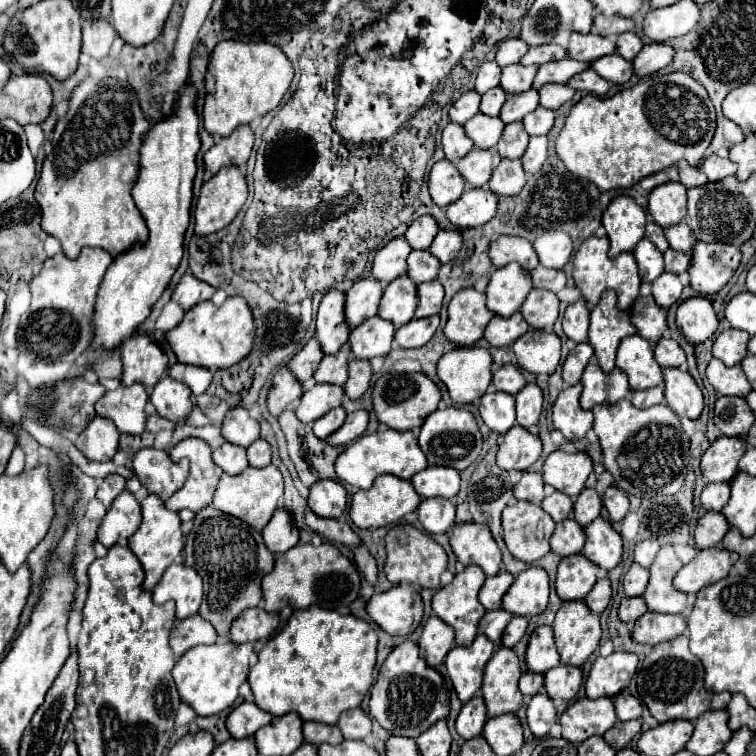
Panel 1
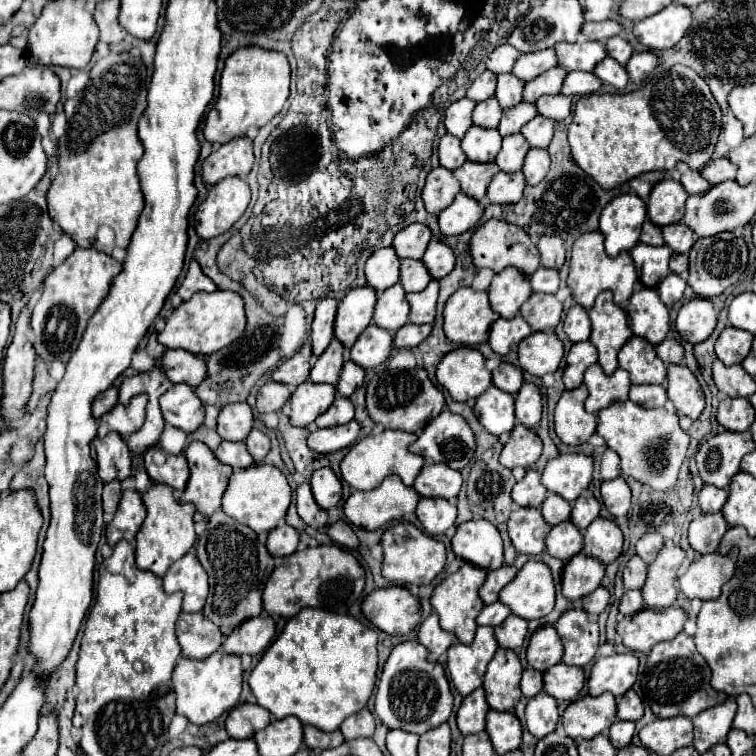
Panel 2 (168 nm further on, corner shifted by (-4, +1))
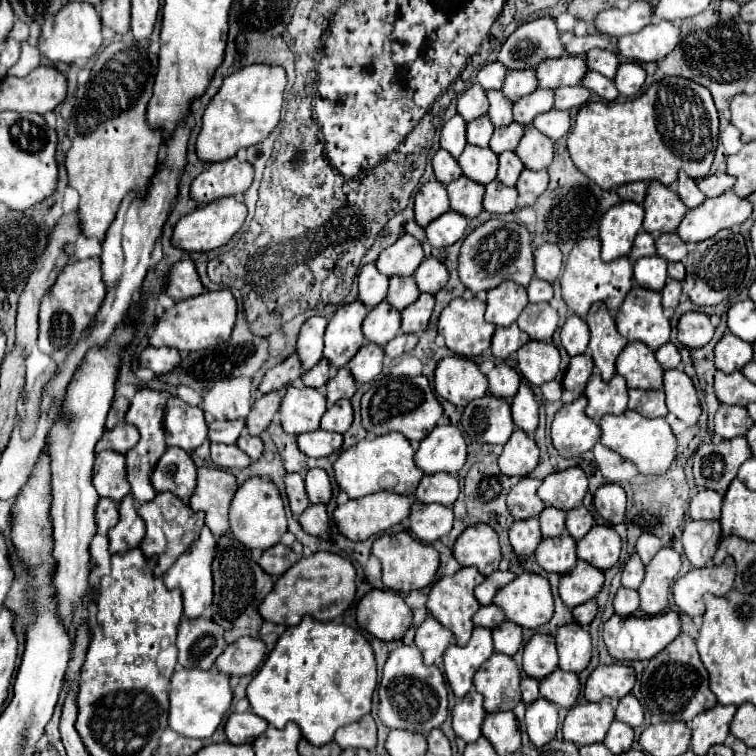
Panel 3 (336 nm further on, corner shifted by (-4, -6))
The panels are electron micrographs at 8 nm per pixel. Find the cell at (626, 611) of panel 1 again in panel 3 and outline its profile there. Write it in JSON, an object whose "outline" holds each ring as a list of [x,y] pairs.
{"outline":[[[621,587],[613,597],[613,607],[617,615],[633,615],[639,609],[639,593],[635,589]]]}

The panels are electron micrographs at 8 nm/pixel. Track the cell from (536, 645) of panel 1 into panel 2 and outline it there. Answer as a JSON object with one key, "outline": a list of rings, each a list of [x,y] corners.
{"outline":[[[541,626],[527,646],[527,662],[539,672],[547,672],[551,666],[559,664],[563,656],[563,644],[553,626]]]}

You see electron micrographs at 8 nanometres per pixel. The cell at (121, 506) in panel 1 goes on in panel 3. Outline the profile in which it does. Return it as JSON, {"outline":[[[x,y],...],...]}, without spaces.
{"outline":[[[127,495],[119,503],[119,523],[109,531],[109,551],[123,553],[141,545],[145,535],[143,519],[137,515],[137,503],[133,495]]]}

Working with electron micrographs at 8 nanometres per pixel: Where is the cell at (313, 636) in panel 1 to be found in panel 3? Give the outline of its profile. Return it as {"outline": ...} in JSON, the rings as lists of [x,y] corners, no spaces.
{"outline":[[[305,617],[299,625],[287,627],[285,633],[279,637],[275,649],[269,653],[267,661],[253,677],[253,681],[247,685],[247,699],[251,711],[263,717],[269,725],[281,729],[289,721],[293,721],[301,727],[301,733],[309,743],[325,745],[333,739],[339,727],[351,725],[371,711],[371,699],[375,687],[377,687],[375,657],[363,633],[345,623],[333,623],[333,621],[315,623],[315,619]]]}

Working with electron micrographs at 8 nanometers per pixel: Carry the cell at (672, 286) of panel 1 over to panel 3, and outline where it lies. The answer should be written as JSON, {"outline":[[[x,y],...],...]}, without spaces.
{"outline":[[[667,279],[667,285],[661,289],[661,295],[663,295],[663,307],[675,309],[679,303],[679,297],[681,297],[681,283]]]}

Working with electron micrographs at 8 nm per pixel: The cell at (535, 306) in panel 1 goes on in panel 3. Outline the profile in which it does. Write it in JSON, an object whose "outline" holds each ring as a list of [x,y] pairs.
{"outline":[[[529,303],[517,319],[517,325],[531,339],[537,339],[537,341],[551,339],[551,335],[557,329],[557,323],[559,323],[559,315],[549,303],[537,303],[537,305]]]}

